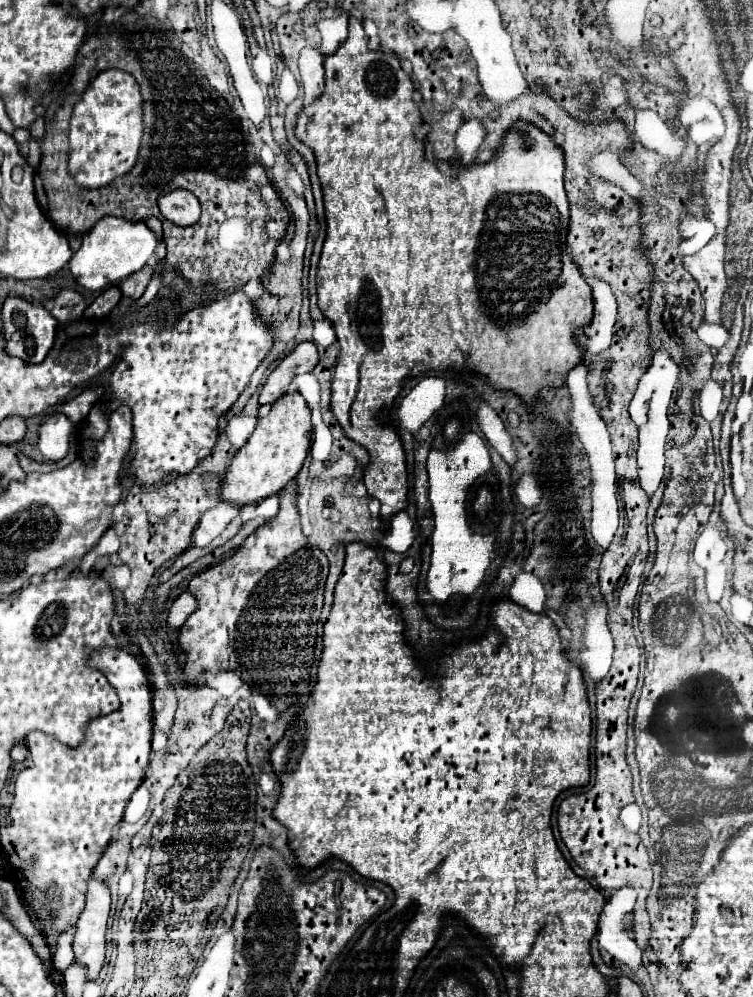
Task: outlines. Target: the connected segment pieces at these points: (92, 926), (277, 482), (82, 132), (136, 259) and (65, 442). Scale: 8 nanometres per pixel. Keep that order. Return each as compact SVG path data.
M90 879L86 893L86 907L76 923L74 933L74 961L86 967L86 979L94 981L106 957L106 923L110 917L110 891L98 881Z
M292 393L278 399L272 405L270 413L264 419L258 419L258 425L248 443L232 459L224 475L226 483L222 485L222 499L232 505L244 507L280 493L302 469L310 445L310 435L310 409L304 397L300 393Z
M120 69L101 71L82 93L74 107L70 121L70 175L78 185L94 189L110 183L116 177L126 175L138 157L138 141L142 139L142 97L140 87L134 77Z
M104 217L84 235L82 247L70 259L70 267L76 267L72 275L76 277L78 285L86 289L92 289L92 291L104 289L140 271L148 263L148 259L154 255L156 245L158 245L156 235L142 221L130 223L120 217Z
M54 413L46 423L40 425L38 449L48 461L60 461L66 457L72 435L72 421L64 413Z

